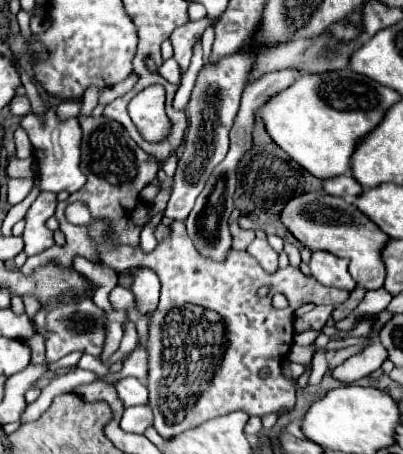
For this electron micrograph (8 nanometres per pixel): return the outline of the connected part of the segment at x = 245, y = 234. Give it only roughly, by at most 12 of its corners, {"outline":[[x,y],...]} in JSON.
{"outline":[[230,226],[232,246],[246,250],[256,238],[252,230]]}

